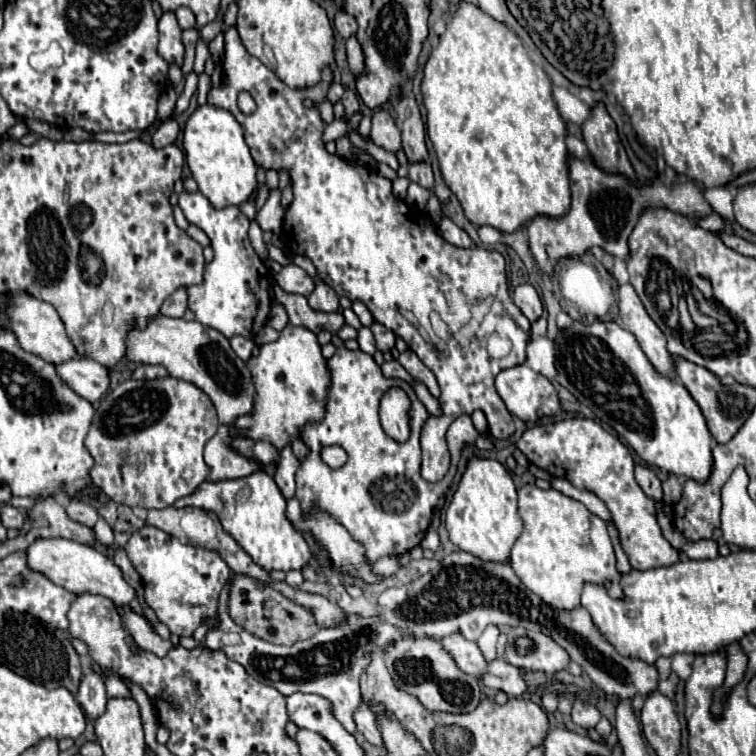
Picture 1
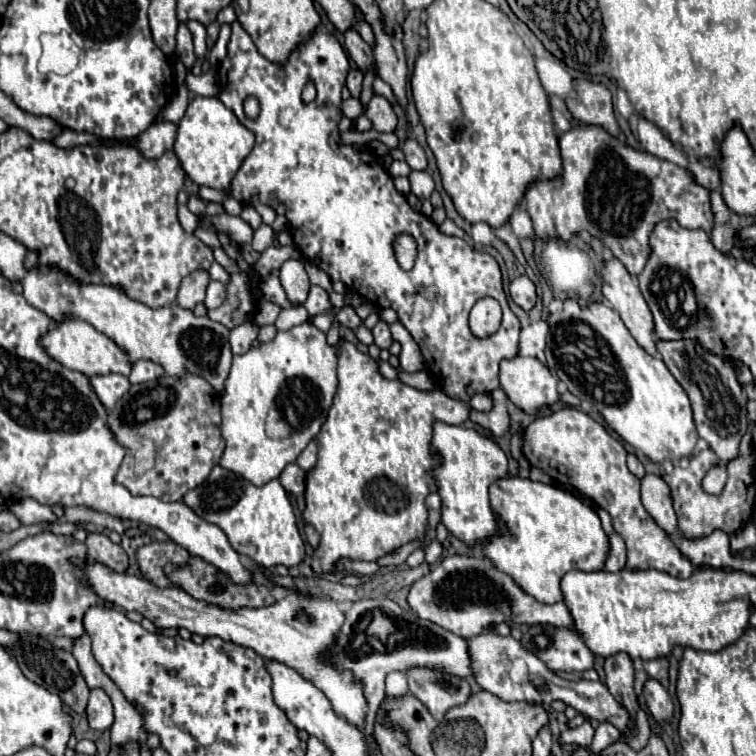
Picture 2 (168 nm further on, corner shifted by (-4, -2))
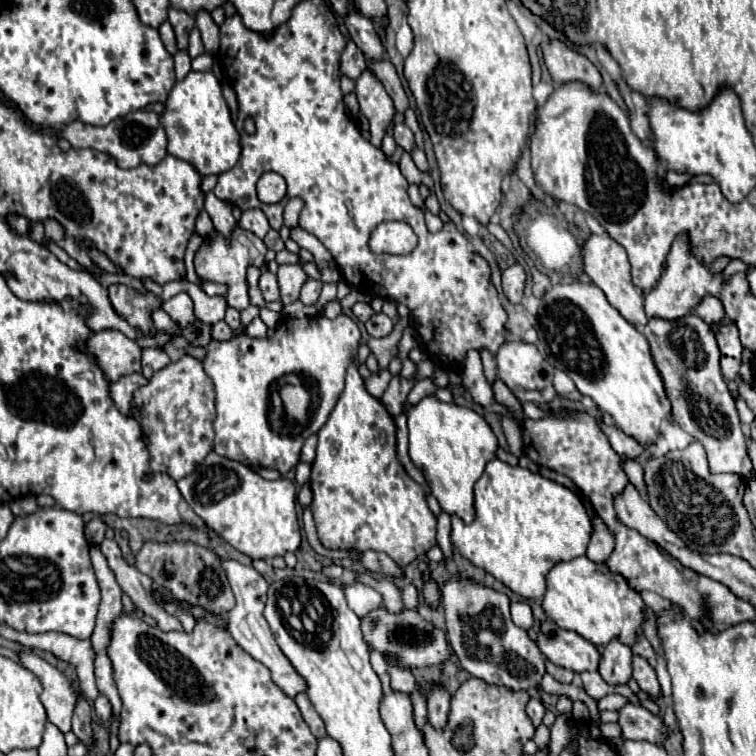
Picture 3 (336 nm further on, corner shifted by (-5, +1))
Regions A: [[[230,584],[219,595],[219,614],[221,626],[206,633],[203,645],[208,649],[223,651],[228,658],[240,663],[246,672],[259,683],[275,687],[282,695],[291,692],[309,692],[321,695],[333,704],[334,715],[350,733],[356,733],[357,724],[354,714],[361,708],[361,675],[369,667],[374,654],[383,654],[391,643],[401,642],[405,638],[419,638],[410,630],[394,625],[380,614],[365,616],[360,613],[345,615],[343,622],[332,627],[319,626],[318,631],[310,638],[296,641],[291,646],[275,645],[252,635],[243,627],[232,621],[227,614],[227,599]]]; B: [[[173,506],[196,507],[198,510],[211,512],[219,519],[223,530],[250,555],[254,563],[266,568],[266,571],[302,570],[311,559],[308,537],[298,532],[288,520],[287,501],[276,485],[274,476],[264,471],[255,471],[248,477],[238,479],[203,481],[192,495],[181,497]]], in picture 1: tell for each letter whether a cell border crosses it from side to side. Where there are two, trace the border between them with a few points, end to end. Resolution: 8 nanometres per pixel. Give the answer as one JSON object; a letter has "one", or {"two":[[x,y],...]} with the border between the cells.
{"A":"one","B":"one"}

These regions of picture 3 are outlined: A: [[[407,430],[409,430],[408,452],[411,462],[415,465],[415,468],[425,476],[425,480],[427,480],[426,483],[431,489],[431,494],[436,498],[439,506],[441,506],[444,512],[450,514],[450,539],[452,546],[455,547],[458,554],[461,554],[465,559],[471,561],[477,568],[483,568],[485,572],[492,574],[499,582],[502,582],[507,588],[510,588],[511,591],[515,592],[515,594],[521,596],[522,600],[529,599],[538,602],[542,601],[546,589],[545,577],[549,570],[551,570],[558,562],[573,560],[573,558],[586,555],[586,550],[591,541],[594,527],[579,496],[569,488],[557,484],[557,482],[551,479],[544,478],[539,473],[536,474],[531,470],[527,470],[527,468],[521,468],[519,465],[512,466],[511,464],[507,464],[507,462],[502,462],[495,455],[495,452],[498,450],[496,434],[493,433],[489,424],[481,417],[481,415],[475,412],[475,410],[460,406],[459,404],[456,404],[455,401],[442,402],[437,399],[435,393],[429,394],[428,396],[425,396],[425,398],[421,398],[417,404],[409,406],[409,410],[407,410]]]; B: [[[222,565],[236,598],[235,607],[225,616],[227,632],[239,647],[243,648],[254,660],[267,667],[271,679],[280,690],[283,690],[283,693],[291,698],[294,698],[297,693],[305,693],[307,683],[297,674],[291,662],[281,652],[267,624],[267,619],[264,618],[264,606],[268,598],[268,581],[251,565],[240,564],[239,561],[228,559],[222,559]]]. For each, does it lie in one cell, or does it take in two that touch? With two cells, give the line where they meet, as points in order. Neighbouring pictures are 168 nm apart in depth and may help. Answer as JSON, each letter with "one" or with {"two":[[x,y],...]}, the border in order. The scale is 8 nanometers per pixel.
{"A":{"two":[[495,457],[484,466],[472,487],[472,520],[466,523],[455,513],[450,515]]},"B":"one"}

